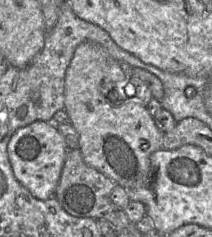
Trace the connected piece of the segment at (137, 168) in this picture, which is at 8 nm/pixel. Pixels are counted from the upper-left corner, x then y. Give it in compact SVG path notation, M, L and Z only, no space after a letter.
M93 41L78 45L66 70L64 83L64 110L70 124L79 135L79 151L84 162L112 179L125 190L146 187L152 182L150 157L152 153L163 149L164 134L154 123L146 106L137 97L127 97L125 87L128 75L125 75L122 64L112 58L105 49Z

